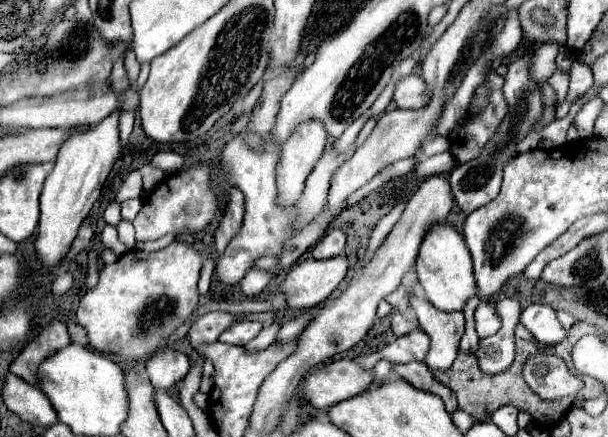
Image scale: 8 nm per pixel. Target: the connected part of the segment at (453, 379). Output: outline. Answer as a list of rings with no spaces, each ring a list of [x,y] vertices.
[[[577,321],[577,323],[571,327],[569,337],[567,337],[561,345],[555,345],[555,347],[541,347],[537,341],[531,343],[531,341],[533,341],[533,339],[531,339],[531,333],[529,333],[523,325],[517,325],[517,329],[515,329],[517,357],[515,357],[511,369],[507,369],[505,373],[499,373],[499,375],[485,375],[485,373],[481,373],[475,355],[459,353],[459,355],[457,355],[457,361],[453,363],[453,369],[449,369],[449,373],[433,373],[433,375],[437,377],[437,381],[441,381],[443,385],[447,385],[451,391],[455,391],[457,401],[459,401],[459,407],[461,407],[463,411],[467,411],[469,415],[473,415],[475,419],[479,419],[479,421],[489,419],[491,413],[493,413],[495,409],[499,409],[501,405],[513,405],[513,407],[517,407],[517,409],[525,409],[525,411],[531,413],[533,421],[535,421],[537,417],[539,417],[541,421],[545,421],[546,417],[552,417],[550,413],[552,414],[553,409],[558,409],[557,407],[563,407],[563,409],[565,409],[563,415],[565,415],[566,411],[573,403],[573,397],[564,397],[557,399],[557,401],[545,401],[545,399],[537,397],[537,395],[529,389],[529,385],[523,381],[521,371],[523,371],[523,367],[525,367],[525,361],[527,361],[531,355],[549,353],[549,349],[551,349],[553,355],[557,355],[557,357],[565,359],[567,363],[571,363],[571,353],[569,353],[567,349],[573,349],[573,345],[575,345],[577,339],[581,337],[581,333],[587,333],[587,329],[591,329],[591,325]]]

